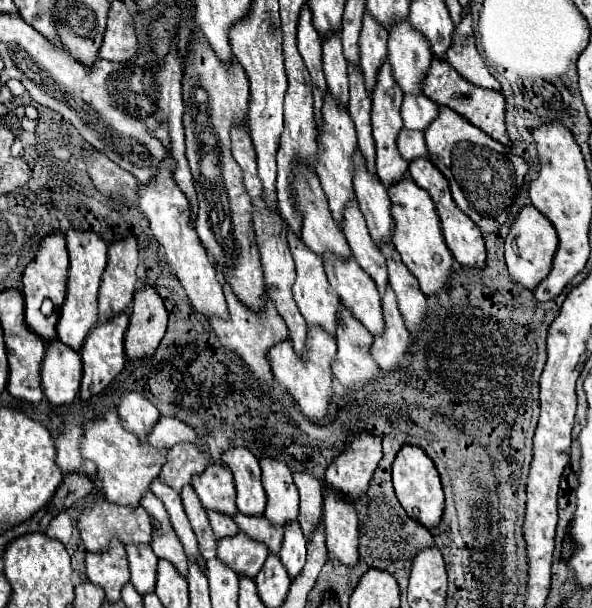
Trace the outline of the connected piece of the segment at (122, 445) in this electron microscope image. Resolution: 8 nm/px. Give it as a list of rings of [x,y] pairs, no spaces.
[[[106,409],[100,417],[84,423],[84,435],[80,441],[80,453],[98,465],[98,479],[102,481],[104,497],[116,505],[138,507],[142,495],[148,491],[150,481],[158,477],[160,467],[166,461],[168,449],[154,449],[124,429],[114,409]]]

